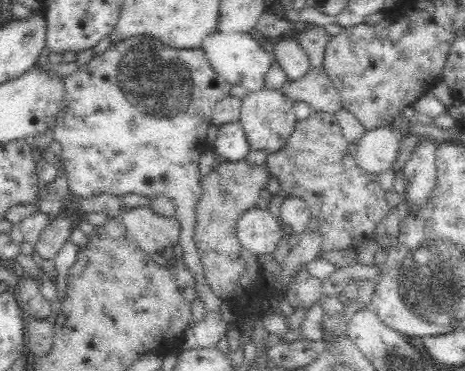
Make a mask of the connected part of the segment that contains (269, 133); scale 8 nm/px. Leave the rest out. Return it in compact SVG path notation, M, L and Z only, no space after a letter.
M266 86L257 91L247 92L242 99L240 123L245 129L251 148L264 149L275 153L283 148L293 133L297 119L294 113L294 99L282 93L279 89L268 89Z

